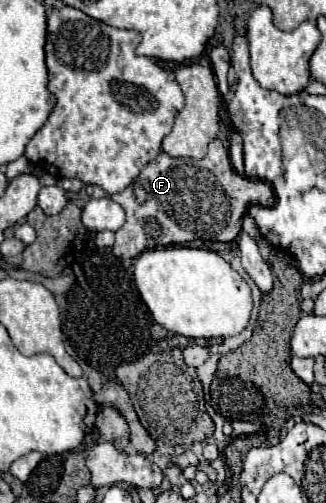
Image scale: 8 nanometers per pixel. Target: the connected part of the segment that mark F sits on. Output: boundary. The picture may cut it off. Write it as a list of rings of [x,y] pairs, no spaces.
[[[214,139],[204,159],[174,159],[158,153],[140,175],[112,199],[126,211],[126,223],[116,233],[114,255],[134,259],[140,253],[166,245],[180,245],[194,239],[230,243],[238,237],[242,215],[252,203],[272,205],[274,195],[268,183],[240,177],[230,165],[228,149]]]

